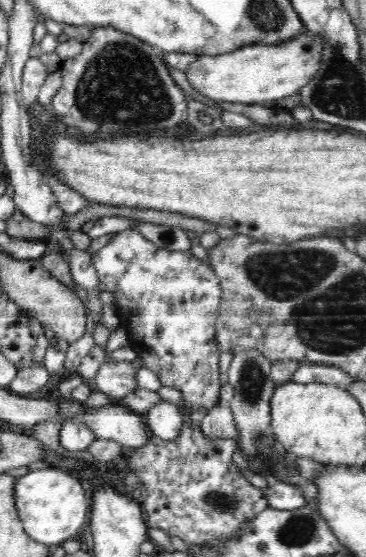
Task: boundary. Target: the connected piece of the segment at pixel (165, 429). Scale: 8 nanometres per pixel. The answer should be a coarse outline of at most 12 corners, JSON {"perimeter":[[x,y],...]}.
{"perimeter":[[169,401],[149,408],[154,437],[177,440],[183,428],[180,407]]}

